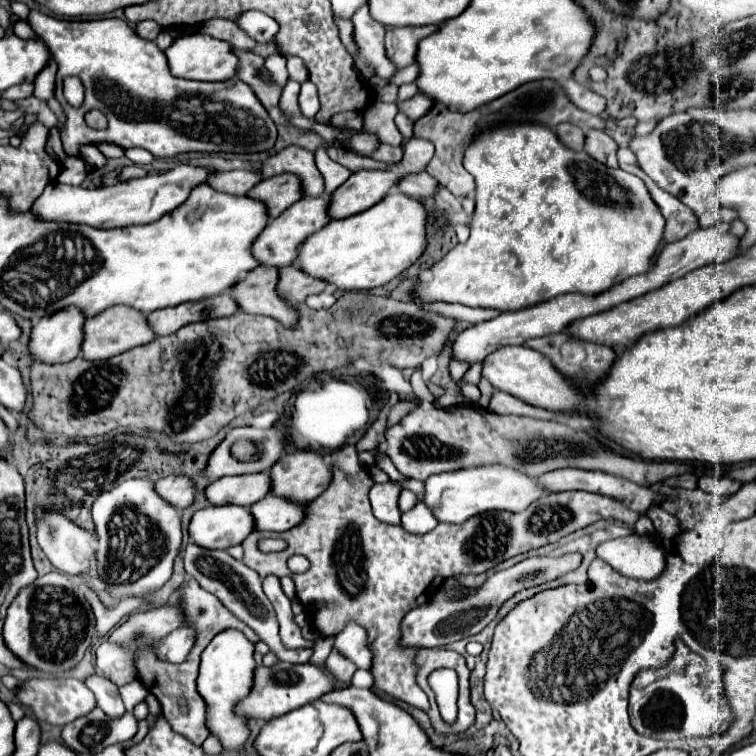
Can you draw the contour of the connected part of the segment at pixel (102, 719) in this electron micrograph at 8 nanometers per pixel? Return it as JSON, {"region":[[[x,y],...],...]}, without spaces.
{"region":[[[94,708],[88,716],[74,720],[62,728],[62,742],[76,754],[96,754],[110,744],[132,740],[138,732],[138,722],[132,714],[124,714],[120,720],[110,720],[100,708]]]}

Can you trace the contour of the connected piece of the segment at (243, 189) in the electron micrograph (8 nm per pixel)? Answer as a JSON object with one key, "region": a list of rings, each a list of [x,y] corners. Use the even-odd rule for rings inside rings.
{"region":[[[232,170],[232,172],[212,174],[208,178],[208,184],[214,190],[242,196],[242,194],[248,194],[248,190],[252,190],[252,186],[256,186],[262,180],[264,180],[264,176],[260,172],[254,172],[254,170]]]}

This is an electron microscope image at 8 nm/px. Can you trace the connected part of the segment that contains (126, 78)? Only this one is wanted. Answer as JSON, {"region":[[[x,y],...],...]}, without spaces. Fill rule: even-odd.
{"region":[[[30,10],[26,20],[32,30],[48,44],[48,50],[54,54],[58,66],[62,66],[56,74],[56,90],[54,96],[62,104],[66,112],[66,126],[58,126],[64,142],[64,150],[70,156],[78,156],[80,144],[98,144],[98,142],[112,142],[122,148],[144,148],[154,158],[172,158],[182,152],[234,152],[234,154],[248,154],[248,152],[262,152],[270,150],[276,142],[276,124],[270,120],[268,112],[250,90],[248,84],[230,78],[224,82],[194,82],[170,76],[164,52],[150,40],[140,38],[126,20],[120,18],[102,18],[90,22],[74,22],[74,20],[58,20],[46,16],[38,10]],[[78,76],[84,84],[86,98],[80,108],[74,108],[66,102],[62,94],[62,78]],[[88,108],[98,108],[108,118],[106,130],[92,130],[84,122],[84,114]]]}

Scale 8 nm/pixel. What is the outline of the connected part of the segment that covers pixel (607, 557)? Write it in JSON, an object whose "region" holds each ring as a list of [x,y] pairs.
{"region":[[[630,534],[624,538],[602,542],[596,548],[596,556],[624,576],[654,580],[666,566],[666,548],[670,548],[670,542],[666,540]]]}

